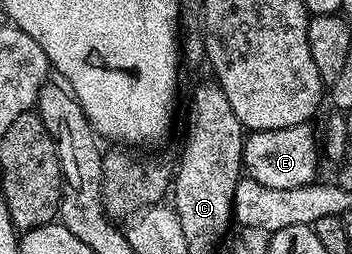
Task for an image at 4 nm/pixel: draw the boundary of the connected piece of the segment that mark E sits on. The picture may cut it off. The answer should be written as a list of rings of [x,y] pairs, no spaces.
[[[313,125],[255,130],[245,135],[242,144],[242,164],[245,173],[268,188],[294,189],[315,181],[320,162],[320,146]]]

